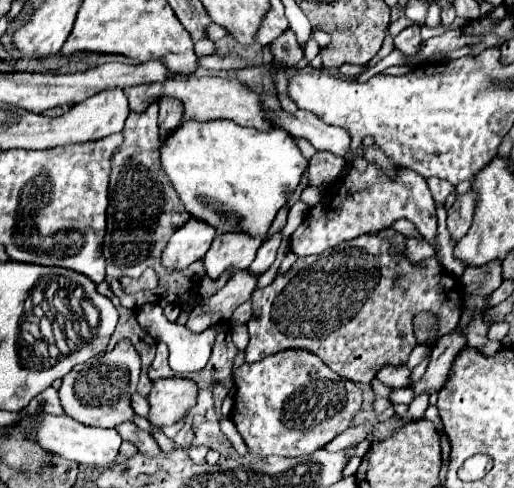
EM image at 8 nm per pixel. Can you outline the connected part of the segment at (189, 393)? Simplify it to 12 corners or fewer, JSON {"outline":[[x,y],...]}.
{"outline":[[185,378],[153,384],[149,420],[157,428],[185,418],[197,384]]}

